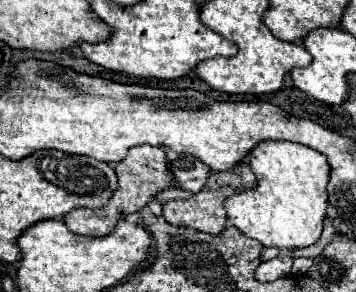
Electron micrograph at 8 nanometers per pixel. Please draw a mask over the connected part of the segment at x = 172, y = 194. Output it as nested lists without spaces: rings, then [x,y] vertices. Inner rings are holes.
[[[177,188],[169,189],[169,190],[164,190],[163,192],[160,192],[155,196],[153,199],[153,202],[161,203],[164,201],[170,201],[170,200],[176,200],[176,199],[181,199],[181,200],[186,200],[190,198],[193,195],[192,192],[190,191],[185,191]]]

